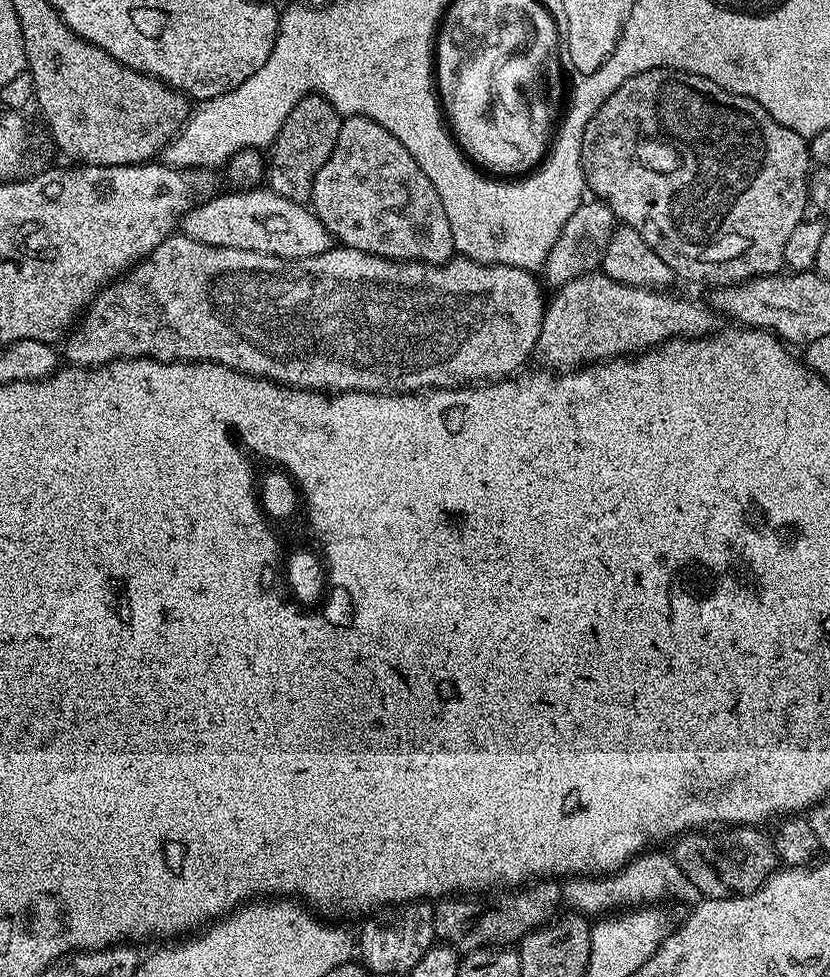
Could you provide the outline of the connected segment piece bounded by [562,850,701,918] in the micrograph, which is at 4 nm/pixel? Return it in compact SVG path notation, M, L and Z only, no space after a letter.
M649 850L639 856L633 856L632 861L624 865L618 872L601 875L599 878L595 876L574 876L565 879L562 884L562 900L571 911L581 913L589 918L595 917L597 914L606 914L611 910L624 910L629 906L652 906L657 902L668 902L664 900L681 900L682 903L692 906L701 899L701 894L686 874L679 869L679 866L673 860L671 855L663 856L663 851Z

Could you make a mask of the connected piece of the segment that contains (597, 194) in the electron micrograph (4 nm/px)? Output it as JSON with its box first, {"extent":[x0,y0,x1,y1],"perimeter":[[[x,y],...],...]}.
{"extent":[580,68,810,286],"perimeter":[[[651,68],[642,74],[634,74],[602,102],[598,114],[590,118],[586,130],[582,134],[582,158],[580,165],[584,171],[584,182],[587,191],[597,201],[604,201],[613,212],[615,219],[621,225],[632,228],[670,266],[670,270],[677,277],[689,280],[692,284],[708,284],[719,286],[722,284],[741,284],[744,280],[753,280],[756,276],[774,275],[784,268],[786,242],[794,226],[805,219],[809,211],[808,182],[810,179],[810,144],[805,137],[794,130],[782,126],[764,109],[758,106],[748,96],[739,96],[730,90],[722,90],[710,78],[683,72],[677,68]]]}

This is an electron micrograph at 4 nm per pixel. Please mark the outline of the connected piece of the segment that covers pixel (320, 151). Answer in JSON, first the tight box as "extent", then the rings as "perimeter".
{"extent":[266,94,341,201],"perimeter":[[[313,94],[301,98],[294,106],[294,110],[290,110],[290,114],[286,114],[286,122],[282,122],[282,130],[276,136],[276,141],[270,145],[272,160],[270,156],[266,164],[267,187],[277,192],[282,198],[307,201],[311,197],[312,183],[318,170],[322,170],[322,166],[326,166],[326,158],[330,158],[330,154],[334,154],[334,142],[338,142],[338,130],[341,123],[340,113],[334,110],[334,106],[326,97]]]}

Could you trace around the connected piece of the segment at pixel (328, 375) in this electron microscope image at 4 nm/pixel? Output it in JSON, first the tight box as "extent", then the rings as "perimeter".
{"extent":[62,234,546,388],"perimeter":[[[173,234],[173,235],[171,235],[171,236],[168,236],[168,237],[166,237],[166,238],[165,238],[165,240],[164,240],[164,241],[163,241],[163,242],[162,242],[162,246],[158,246],[158,247],[157,247],[157,248],[156,248],[156,249],[154,249],[154,251],[153,251],[153,252],[151,252],[151,254],[150,254],[150,255],[149,255],[149,256],[148,256],[148,257],[146,257],[146,259],[144,259],[144,260],[141,260],[141,261],[140,261],[140,263],[138,263],[138,264],[136,264],[136,265],[134,265],[134,266],[133,266],[133,268],[130,268],[130,269],[128,269],[128,271],[127,271],[127,272],[125,272],[125,273],[123,273],[123,275],[121,275],[121,276],[120,276],[120,277],[119,277],[119,278],[117,278],[117,279],[115,279],[115,280],[113,280],[113,281],[112,281],[112,283],[111,283],[111,284],[109,284],[109,285],[108,285],[108,287],[107,287],[107,288],[105,288],[105,289],[103,289],[103,290],[102,290],[102,291],[100,291],[100,293],[98,293],[98,294],[97,294],[97,295],[96,295],[96,298],[95,298],[95,300],[93,300],[93,301],[92,301],[92,303],[91,303],[91,304],[89,304],[89,305],[88,305],[88,307],[87,307],[87,309],[86,309],[86,311],[85,311],[85,312],[84,312],[84,313],[83,313],[83,316],[82,316],[82,319],[81,319],[81,320],[80,320],[80,321],[79,321],[79,323],[77,323],[77,324],[76,324],[76,325],[75,325],[75,327],[73,327],[73,328],[72,328],[72,329],[71,329],[71,331],[69,331],[69,332],[68,332],[68,333],[67,333],[67,336],[66,336],[66,339],[65,339],[65,340],[64,340],[64,341],[63,341],[63,344],[64,344],[64,343],[65,343],[65,344],[64,344],[64,354],[63,354],[63,350],[62,350],[62,356],[63,356],[63,359],[64,359],[64,356],[65,356],[65,358],[66,358],[66,359],[68,359],[68,360],[65,360],[65,361],[67,361],[67,363],[68,363],[68,364],[69,364],[69,365],[72,365],[72,366],[75,366],[75,367],[77,367],[77,368],[99,368],[99,367],[100,367],[100,365],[101,365],[101,364],[108,364],[108,363],[110,363],[110,361],[112,361],[112,360],[130,360],[130,359],[133,359],[133,358],[147,358],[147,359],[150,359],[150,360],[170,360],[170,361],[174,361],[174,360],[209,360],[209,361],[210,361],[210,362],[214,362],[214,363],[215,363],[215,364],[221,364],[221,365],[222,365],[222,366],[226,366],[226,367],[227,367],[227,368],[233,368],[233,369],[234,369],[234,370],[235,370],[235,372],[241,372],[241,373],[242,373],[242,374],[246,374],[246,375],[247,375],[247,376],[256,376],[256,377],[258,377],[258,378],[259,378],[259,380],[273,380],[273,382],[275,382],[275,384],[277,384],[277,383],[278,383],[278,382],[279,382],[279,380],[289,380],[289,381],[291,381],[291,382],[293,382],[293,383],[295,383],[295,384],[314,384],[314,385],[332,385],[332,386],[333,386],[333,387],[338,387],[338,388],[345,388],[345,387],[351,387],[351,386],[353,386],[353,385],[356,385],[356,387],[359,387],[359,388],[415,388],[415,386],[417,386],[417,385],[422,385],[422,384],[424,384],[424,385],[426,385],[426,386],[427,386],[427,387],[428,387],[428,388],[462,388],[462,387],[465,387],[465,386],[472,386],[472,385],[475,385],[475,384],[476,384],[476,383],[477,383],[477,382],[491,382],[491,381],[494,381],[494,380],[498,380],[498,379],[501,379],[501,378],[508,378],[508,377],[511,377],[511,376],[512,376],[512,375],[513,375],[513,374],[516,374],[516,373],[519,373],[519,372],[520,372],[520,371],[521,371],[521,369],[523,369],[523,368],[524,368],[524,367],[525,367],[525,365],[524,365],[524,366],[523,366],[523,364],[524,364],[524,363],[526,363],[526,362],[527,362],[527,360],[528,360],[528,355],[529,355],[529,356],[530,356],[530,357],[531,357],[531,356],[532,356],[532,355],[533,355],[533,353],[535,353],[535,351],[536,351],[536,343],[537,343],[537,342],[538,342],[538,338],[539,338],[539,337],[540,337],[540,331],[541,331],[541,330],[542,330],[542,322],[543,322],[543,321],[544,321],[544,309],[545,309],[545,307],[546,307],[546,295],[545,295],[545,296],[544,296],[544,292],[543,292],[543,290],[542,290],[542,289],[540,289],[540,286],[541,286],[541,287],[542,287],[542,284],[541,284],[541,281],[540,281],[540,280],[539,280],[539,279],[537,279],[537,280],[538,280],[538,281],[536,281],[536,280],[535,280],[535,278],[534,278],[534,277],[532,277],[532,276],[535,276],[535,275],[533,275],[533,273],[532,273],[532,272],[531,272],[531,271],[529,271],[529,269],[527,269],[527,268],[515,268],[515,267],[514,267],[514,266],[502,266],[502,265],[501,265],[501,264],[479,264],[479,263],[478,263],[478,262],[474,262],[474,261],[473,261],[473,260],[467,260],[467,258],[465,258],[465,256],[462,256],[462,255],[457,255],[457,256],[456,256],[456,257],[455,257],[455,258],[453,258],[453,259],[451,259],[451,260],[448,260],[448,261],[447,261],[447,262],[446,262],[446,263],[445,263],[445,264],[421,264],[421,263],[420,263],[420,261],[419,261],[419,260],[388,260],[388,259],[386,259],[386,257],[384,257],[384,256],[375,256],[375,255],[374,255],[374,254],[366,254],[366,253],[365,253],[365,252],[363,252],[363,251],[362,251],[362,250],[354,250],[354,249],[353,249],[353,248],[346,248],[346,247],[343,247],[343,246],[334,246],[334,247],[333,247],[333,248],[331,248],[331,250],[330,250],[330,251],[328,251],[328,252],[323,252],[323,253],[322,253],[322,254],[318,254],[318,255],[317,255],[317,256],[315,256],[315,257],[314,257],[314,258],[298,258],[298,259],[297,259],[297,260],[290,260],[290,261],[287,261],[287,262],[285,262],[285,260],[283,260],[283,259],[282,259],[282,258],[278,258],[278,257],[277,257],[277,256],[267,256],[267,255],[266,255],[266,254],[262,254],[262,253],[261,253],[261,252],[255,252],[255,251],[254,251],[254,250],[234,250],[234,249],[233,249],[233,248],[227,248],[227,247],[226,247],[226,246],[210,246],[210,245],[209,245],[209,244],[203,244],[203,243],[202,243],[202,242],[198,242],[198,241],[197,241],[197,240],[195,240],[195,239],[194,239],[194,238],[190,238],[190,237],[189,237],[189,236],[186,236],[186,235],[183,235],[183,234]]]}

